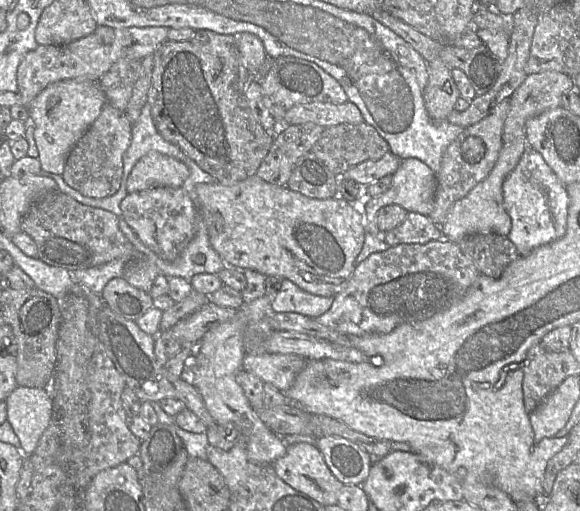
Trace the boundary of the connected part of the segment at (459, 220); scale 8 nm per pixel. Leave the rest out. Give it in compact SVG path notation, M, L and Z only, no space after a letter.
M523 130L523 135L516 137L511 143L503 144L499 158L487 178L479 182L465 197L455 203L445 223L439 227L443 238L456 243L464 237L475 233L509 235L512 228L512 220L503 203L503 183L517 166L527 148L525 130Z

